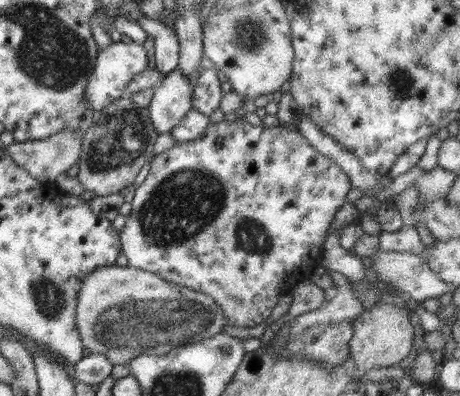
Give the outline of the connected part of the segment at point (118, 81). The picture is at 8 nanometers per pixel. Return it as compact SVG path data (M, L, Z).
M124 39L120 42L112 42L107 48L98 48L97 61L93 73L89 76L87 87L85 88L84 104L88 106L90 112L100 112L108 108L108 104L117 98L125 96L127 84L148 67L148 56L142 45L131 40Z

